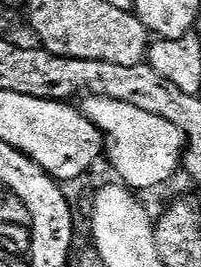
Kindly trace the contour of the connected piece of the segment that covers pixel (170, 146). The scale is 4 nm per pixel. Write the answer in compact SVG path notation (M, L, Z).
M95 95L81 100L80 110L98 126L104 140L104 155L114 166L121 182L135 192L143 193L149 187L166 182L182 165L185 139L171 122L162 115L153 115L136 105L115 99L101 99Z

